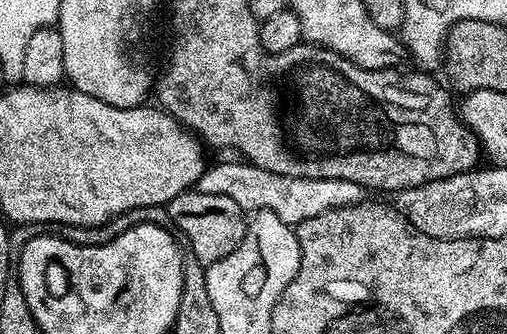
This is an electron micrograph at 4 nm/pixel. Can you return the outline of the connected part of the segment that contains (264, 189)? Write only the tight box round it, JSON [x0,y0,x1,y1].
[199,160,366,228]

